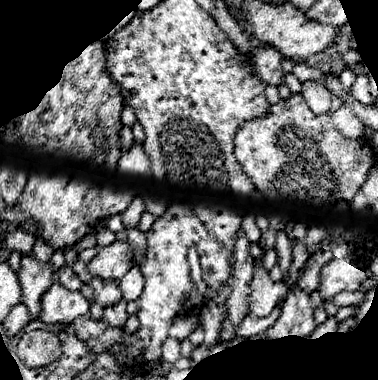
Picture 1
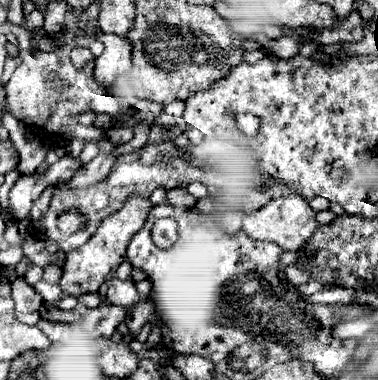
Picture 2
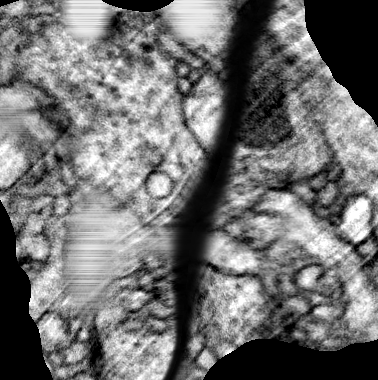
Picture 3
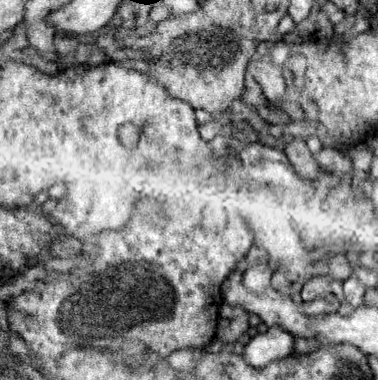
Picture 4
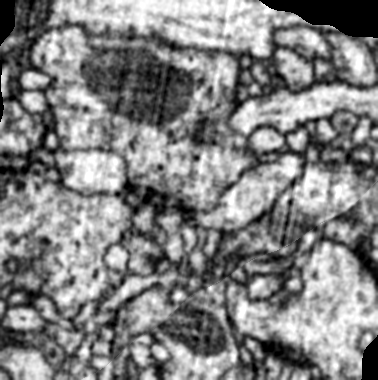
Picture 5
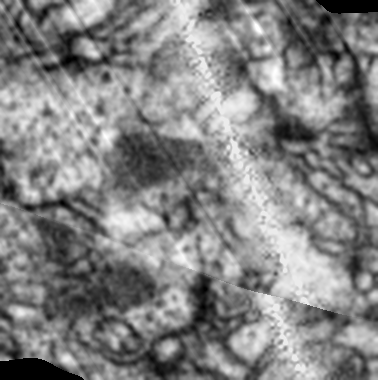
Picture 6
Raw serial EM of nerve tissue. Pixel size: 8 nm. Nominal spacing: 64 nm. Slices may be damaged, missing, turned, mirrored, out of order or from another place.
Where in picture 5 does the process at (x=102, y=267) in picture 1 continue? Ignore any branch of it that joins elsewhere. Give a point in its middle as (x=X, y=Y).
(x=263, y=139)

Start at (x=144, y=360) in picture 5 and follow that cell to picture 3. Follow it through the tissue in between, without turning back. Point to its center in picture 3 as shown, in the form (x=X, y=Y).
(x=35, y=225)

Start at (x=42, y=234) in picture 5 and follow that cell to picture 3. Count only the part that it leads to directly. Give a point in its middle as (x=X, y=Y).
(x=112, y=86)

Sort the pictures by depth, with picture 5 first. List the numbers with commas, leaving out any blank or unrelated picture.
5, 3, 4, 2, 6, 1

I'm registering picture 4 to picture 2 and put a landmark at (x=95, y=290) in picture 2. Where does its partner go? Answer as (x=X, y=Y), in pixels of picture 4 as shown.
(x=282, y=282)

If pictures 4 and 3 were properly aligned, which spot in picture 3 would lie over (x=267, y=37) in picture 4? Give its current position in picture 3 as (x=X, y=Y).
(x=88, y=312)

